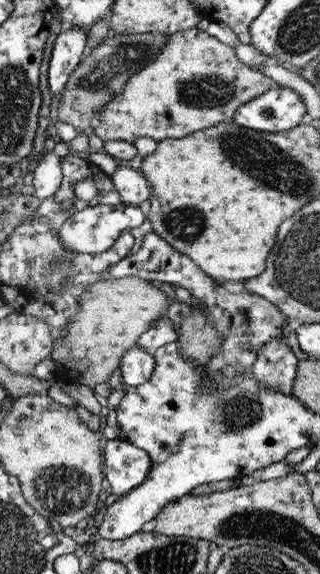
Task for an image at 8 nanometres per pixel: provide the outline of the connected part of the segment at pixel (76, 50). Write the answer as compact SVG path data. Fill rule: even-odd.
M71 28L62 31L56 38L49 61L48 86L52 94L64 92L71 74L81 64L81 58L87 53L88 31Z

